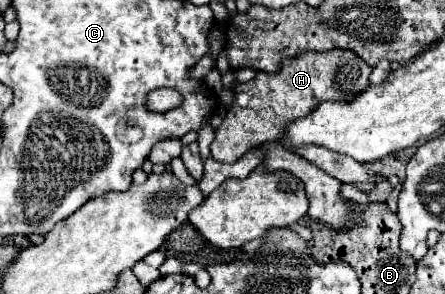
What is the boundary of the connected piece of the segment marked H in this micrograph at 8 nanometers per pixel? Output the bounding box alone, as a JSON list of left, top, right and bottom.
[210,49,373,163]

